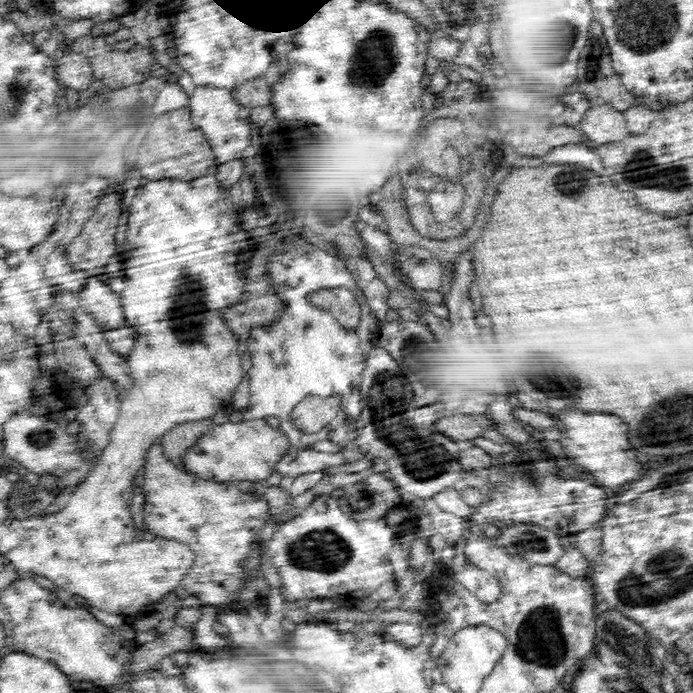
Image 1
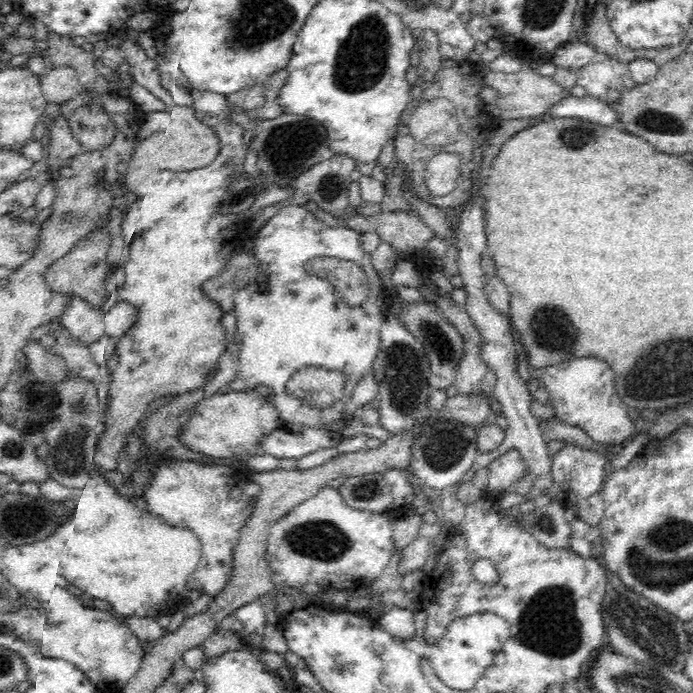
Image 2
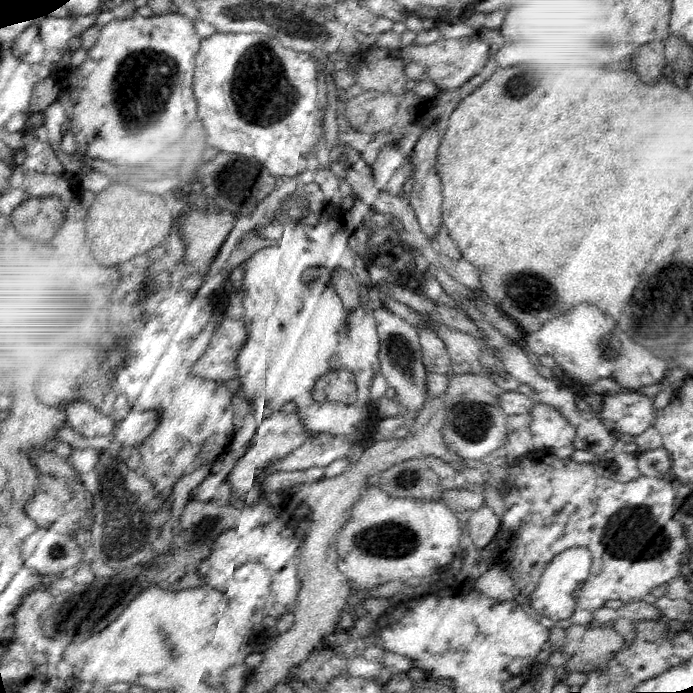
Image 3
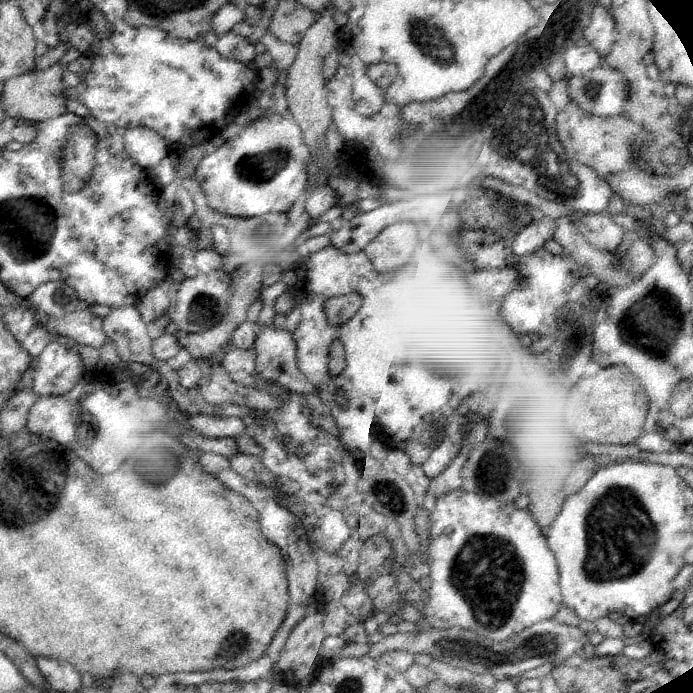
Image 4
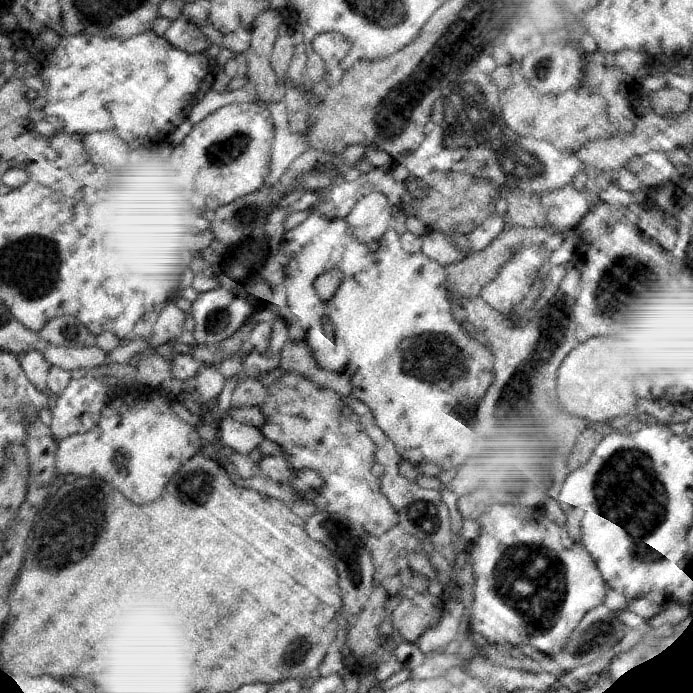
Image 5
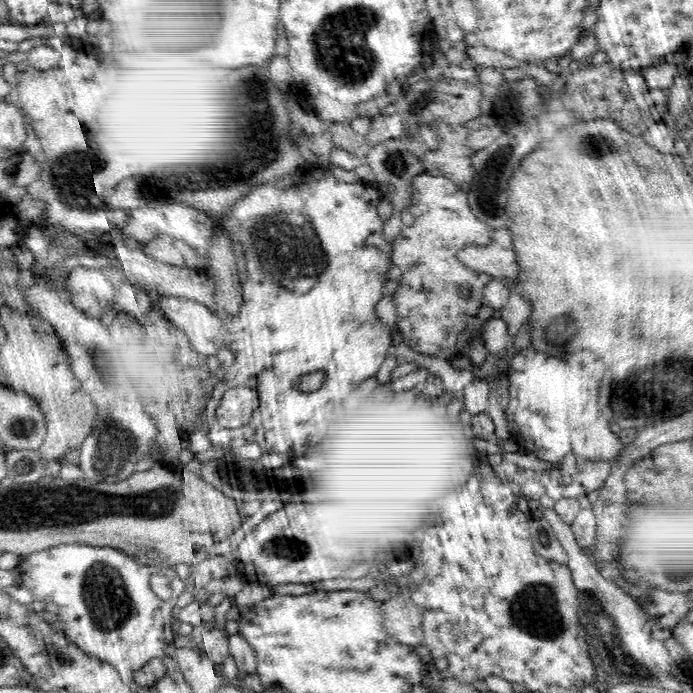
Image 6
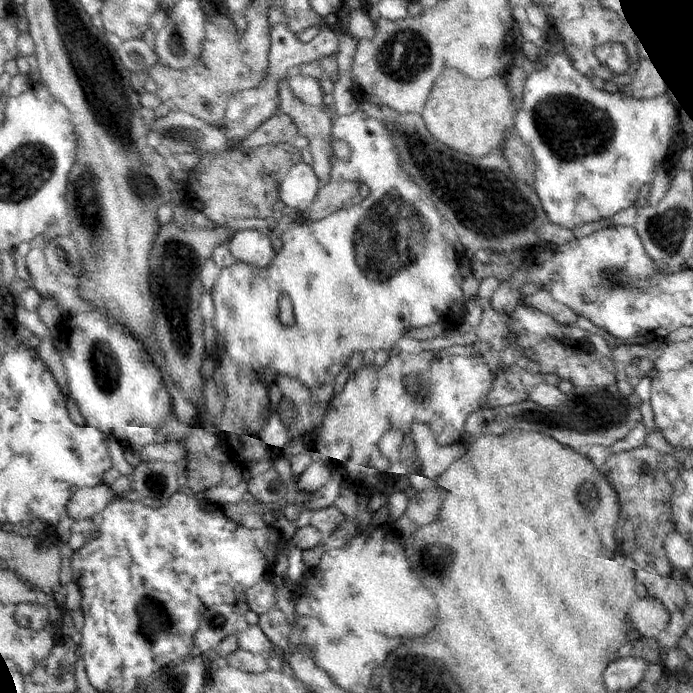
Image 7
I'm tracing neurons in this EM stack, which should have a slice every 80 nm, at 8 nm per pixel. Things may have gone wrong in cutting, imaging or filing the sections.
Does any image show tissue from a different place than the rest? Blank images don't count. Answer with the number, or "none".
none

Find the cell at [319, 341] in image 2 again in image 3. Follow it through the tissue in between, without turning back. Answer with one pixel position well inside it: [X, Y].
[293, 334]

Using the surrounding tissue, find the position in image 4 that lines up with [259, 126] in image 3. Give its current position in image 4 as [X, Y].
[483, 534]

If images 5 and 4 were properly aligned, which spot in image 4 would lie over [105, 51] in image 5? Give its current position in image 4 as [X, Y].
[157, 47]

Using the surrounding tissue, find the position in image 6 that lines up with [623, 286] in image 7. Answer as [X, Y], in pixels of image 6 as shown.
[355, 29]

